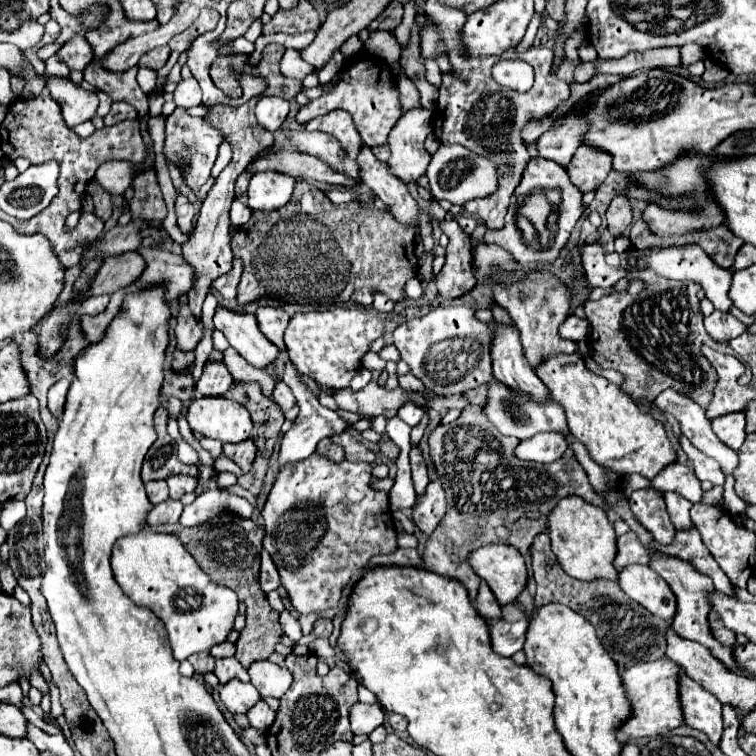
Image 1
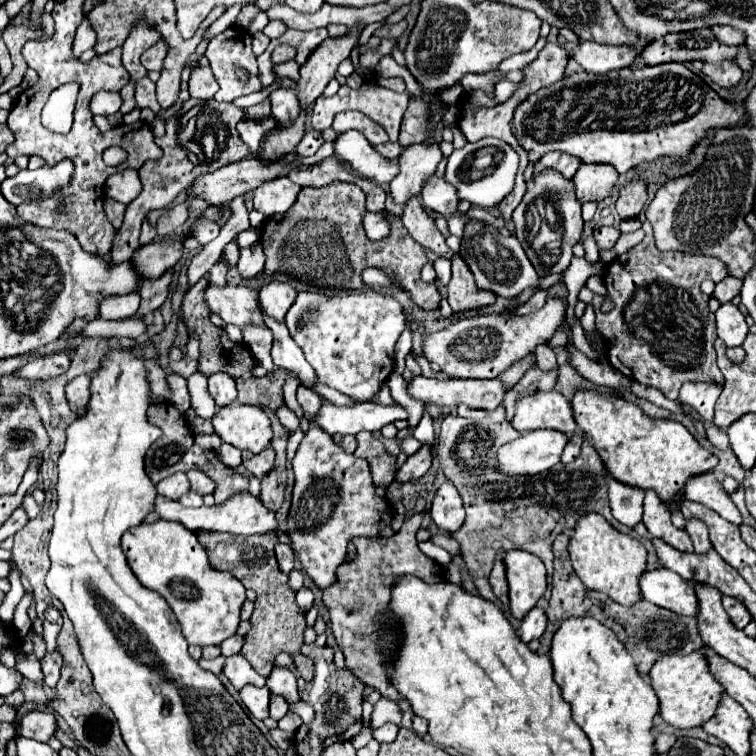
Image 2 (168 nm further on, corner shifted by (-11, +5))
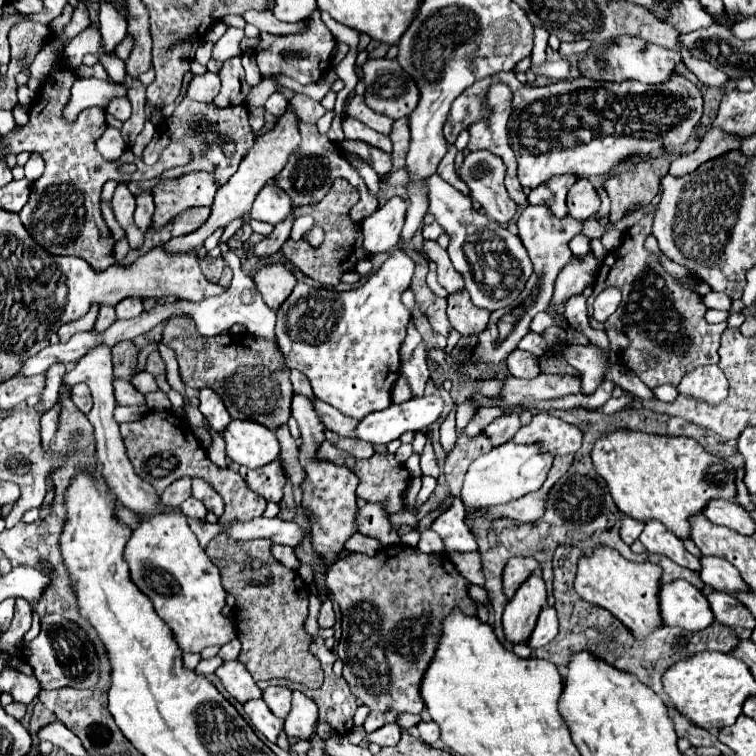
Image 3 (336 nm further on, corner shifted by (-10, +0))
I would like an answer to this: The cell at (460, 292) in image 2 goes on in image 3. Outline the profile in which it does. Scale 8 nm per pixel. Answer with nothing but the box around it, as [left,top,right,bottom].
[448,291,490,337]

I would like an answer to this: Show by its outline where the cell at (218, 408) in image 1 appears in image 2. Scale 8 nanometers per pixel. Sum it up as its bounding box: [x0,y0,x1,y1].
[213,400,271,452]

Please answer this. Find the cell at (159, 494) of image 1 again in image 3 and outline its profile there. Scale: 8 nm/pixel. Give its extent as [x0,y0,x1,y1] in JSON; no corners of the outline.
[162,477,192,507]

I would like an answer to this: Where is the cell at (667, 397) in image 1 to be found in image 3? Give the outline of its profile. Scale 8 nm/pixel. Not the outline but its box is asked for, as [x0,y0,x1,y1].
[678,365,728,405]

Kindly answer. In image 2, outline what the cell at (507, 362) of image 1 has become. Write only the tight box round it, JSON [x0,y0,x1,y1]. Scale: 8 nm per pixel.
[513,390,577,434]

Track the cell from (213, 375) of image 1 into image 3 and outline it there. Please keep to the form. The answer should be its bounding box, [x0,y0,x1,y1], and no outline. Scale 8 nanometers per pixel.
[198,389,232,433]

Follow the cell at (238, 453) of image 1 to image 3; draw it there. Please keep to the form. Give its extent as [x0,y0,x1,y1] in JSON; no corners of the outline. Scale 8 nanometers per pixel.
[238,461,286,503]

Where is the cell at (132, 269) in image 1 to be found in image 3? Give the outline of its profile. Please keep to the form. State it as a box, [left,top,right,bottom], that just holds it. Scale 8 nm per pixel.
[164,111,298,251]

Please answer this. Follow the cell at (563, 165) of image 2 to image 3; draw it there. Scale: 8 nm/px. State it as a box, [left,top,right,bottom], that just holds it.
[528,177,576,219]

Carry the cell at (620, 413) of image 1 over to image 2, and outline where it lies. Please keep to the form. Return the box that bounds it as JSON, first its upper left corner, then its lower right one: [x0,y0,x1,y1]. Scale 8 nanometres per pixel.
[571,388,717,502]

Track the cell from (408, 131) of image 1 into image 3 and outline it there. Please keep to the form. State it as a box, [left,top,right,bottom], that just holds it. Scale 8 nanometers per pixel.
[362,197,406,255]

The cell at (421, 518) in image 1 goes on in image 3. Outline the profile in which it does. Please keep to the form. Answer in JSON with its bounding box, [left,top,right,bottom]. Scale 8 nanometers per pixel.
[432,501,478,553]

